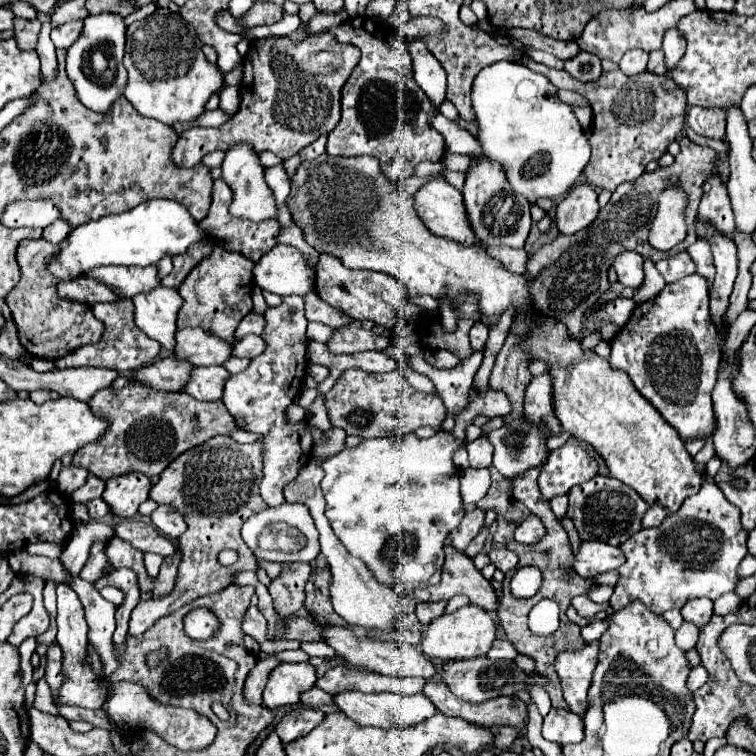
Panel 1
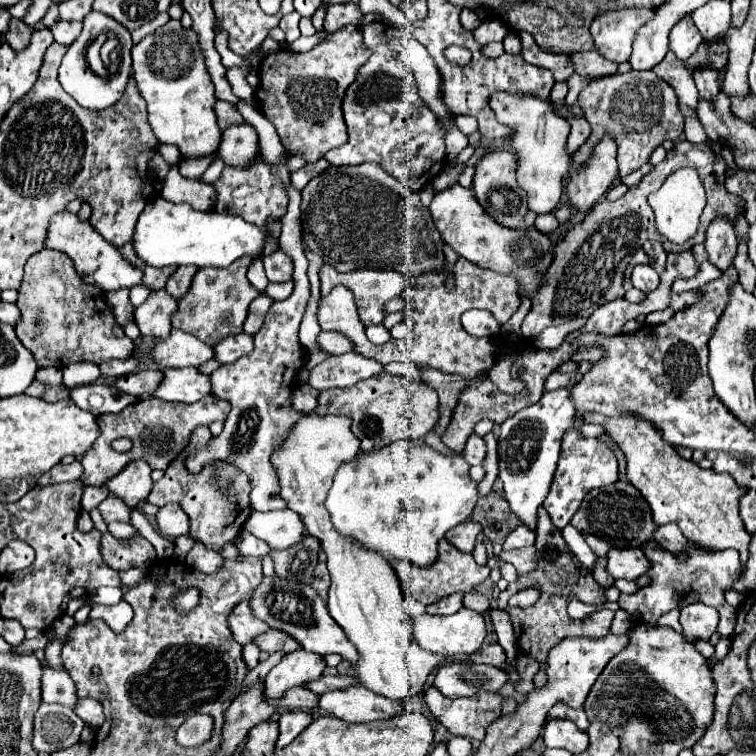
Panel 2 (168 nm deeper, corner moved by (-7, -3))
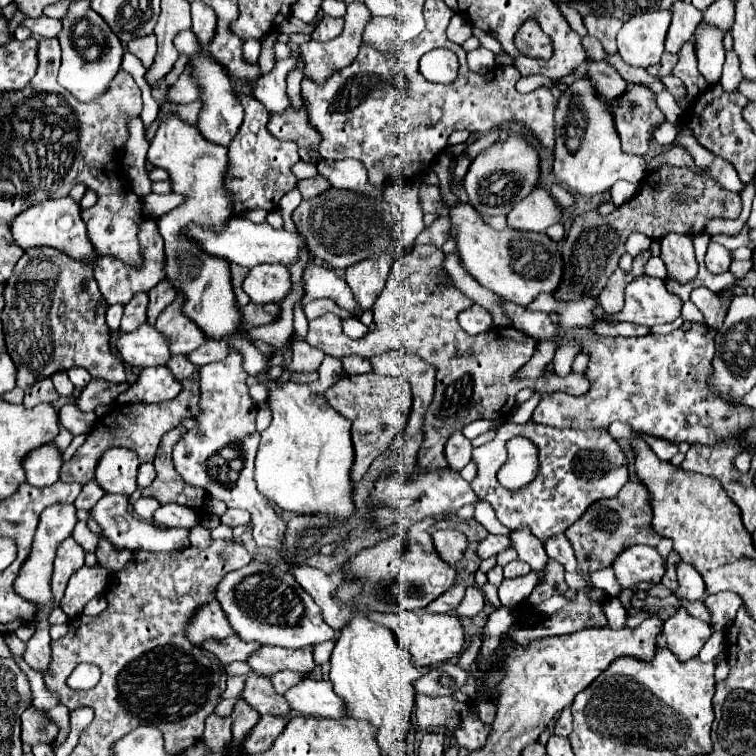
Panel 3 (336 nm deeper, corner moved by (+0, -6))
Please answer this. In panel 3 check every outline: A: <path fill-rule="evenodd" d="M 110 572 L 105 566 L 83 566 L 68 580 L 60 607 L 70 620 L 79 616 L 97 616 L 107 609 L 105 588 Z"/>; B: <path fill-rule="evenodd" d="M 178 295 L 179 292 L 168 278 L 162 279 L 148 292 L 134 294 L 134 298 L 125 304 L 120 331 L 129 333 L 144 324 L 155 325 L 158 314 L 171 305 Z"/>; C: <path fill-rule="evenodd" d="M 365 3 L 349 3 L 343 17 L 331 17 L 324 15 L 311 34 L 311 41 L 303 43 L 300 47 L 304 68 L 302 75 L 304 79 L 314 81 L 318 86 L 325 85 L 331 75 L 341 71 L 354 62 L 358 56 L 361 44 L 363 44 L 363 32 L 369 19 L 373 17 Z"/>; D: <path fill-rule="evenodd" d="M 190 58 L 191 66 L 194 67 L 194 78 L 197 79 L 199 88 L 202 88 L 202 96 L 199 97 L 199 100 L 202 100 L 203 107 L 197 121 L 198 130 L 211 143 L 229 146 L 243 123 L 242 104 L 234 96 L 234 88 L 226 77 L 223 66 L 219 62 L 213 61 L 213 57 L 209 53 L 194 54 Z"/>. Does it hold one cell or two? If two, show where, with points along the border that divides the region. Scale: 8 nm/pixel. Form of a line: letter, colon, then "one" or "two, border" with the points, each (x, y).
A: two, border (103, 593), (96, 594), (83, 607), (83, 615)
B: two, border (148, 292), (148, 308), (147, 323)
C: two, border (343, 17), (344, 24), (339, 34), (325, 41), (312, 40)
D: one

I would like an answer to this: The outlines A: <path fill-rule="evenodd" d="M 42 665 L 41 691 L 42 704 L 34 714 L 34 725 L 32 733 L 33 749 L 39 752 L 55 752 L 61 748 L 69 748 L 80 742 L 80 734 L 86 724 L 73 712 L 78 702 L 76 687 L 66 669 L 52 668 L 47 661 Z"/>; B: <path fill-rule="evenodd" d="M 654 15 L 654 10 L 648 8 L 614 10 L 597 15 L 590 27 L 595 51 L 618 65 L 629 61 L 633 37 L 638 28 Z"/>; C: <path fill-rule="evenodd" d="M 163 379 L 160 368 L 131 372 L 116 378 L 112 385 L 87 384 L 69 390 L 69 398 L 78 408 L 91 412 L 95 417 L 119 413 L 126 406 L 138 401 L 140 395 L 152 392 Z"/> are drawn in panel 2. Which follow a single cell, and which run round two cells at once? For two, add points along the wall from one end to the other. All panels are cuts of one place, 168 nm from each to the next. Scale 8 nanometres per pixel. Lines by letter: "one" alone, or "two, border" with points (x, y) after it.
A: two, border (42, 703), (61, 703), (72, 709)
B: one
C: two, border (111, 386), (122, 393), (132, 394), (137, 397)

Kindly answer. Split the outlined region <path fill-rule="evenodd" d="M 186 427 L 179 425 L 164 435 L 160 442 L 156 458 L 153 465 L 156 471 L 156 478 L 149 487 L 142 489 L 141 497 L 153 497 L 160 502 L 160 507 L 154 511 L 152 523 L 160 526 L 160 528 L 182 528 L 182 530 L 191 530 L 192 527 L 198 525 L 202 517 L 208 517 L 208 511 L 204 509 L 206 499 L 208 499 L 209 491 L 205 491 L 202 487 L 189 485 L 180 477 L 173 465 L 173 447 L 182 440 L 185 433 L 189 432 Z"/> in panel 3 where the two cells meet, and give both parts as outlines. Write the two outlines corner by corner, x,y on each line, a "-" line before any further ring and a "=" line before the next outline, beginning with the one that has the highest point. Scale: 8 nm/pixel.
179,425
164,435
153,461
156,478
149,487
142,489
141,497
153,497
160,504
179,503
190,507
198,513
199,518
208,517
208,511
204,509
204,505
206,505
209,491
186,483
173,465
173,447
189,431
186,427
=
179,503
160,504
160,507
154,511
152,523
160,528
182,528
182,530
191,530
192,527
200,523
198,513

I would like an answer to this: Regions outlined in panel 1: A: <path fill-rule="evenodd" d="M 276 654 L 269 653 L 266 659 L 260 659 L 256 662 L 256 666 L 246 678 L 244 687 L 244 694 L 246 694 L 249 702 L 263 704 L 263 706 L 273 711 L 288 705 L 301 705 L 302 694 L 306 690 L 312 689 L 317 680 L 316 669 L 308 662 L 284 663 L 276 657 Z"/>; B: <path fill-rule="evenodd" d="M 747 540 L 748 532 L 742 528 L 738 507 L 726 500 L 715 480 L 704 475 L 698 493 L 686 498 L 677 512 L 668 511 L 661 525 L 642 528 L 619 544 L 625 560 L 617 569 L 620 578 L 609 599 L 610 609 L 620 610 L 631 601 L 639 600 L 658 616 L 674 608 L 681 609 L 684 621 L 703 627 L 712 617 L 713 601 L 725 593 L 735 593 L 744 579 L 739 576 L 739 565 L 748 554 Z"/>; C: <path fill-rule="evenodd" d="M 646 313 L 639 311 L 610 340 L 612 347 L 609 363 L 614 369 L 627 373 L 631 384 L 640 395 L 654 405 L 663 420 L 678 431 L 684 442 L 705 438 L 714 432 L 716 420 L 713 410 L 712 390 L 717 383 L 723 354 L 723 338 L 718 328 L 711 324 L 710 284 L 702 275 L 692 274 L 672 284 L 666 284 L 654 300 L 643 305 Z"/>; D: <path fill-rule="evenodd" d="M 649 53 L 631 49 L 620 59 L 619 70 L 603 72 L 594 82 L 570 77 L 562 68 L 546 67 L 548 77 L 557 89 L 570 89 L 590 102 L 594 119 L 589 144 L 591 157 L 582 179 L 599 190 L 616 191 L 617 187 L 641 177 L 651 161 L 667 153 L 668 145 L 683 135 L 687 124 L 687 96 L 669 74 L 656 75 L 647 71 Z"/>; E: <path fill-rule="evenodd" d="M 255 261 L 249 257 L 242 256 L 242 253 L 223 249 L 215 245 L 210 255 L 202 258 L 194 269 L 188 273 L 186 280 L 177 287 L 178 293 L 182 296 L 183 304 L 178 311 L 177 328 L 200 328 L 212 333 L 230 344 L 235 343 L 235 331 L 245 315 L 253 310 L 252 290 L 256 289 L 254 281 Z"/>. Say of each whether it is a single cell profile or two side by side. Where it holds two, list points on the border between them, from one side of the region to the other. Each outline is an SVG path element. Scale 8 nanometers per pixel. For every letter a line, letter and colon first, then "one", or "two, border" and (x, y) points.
A: two, border (283, 662), (278, 664), (269, 673), (261, 692), (262, 703)
B: two, border (712, 602), (705, 596), (694, 597), (688, 600), (681, 608)
C: one
D: two, border (619, 69), (628, 76), (634, 76), (646, 70)
E: one

